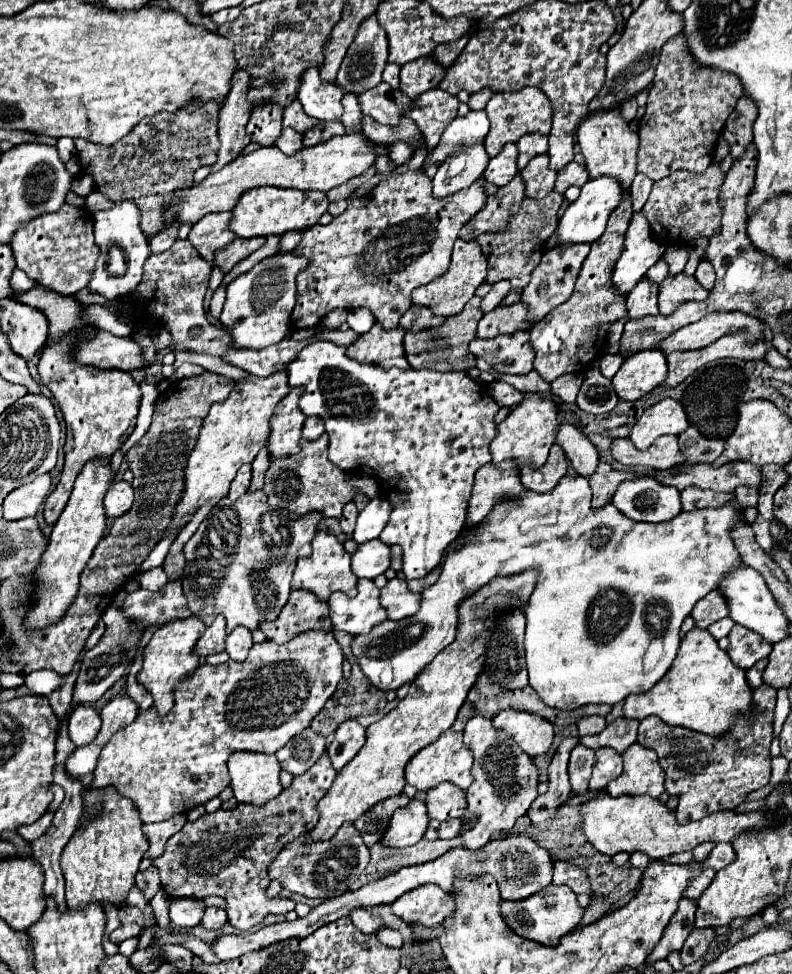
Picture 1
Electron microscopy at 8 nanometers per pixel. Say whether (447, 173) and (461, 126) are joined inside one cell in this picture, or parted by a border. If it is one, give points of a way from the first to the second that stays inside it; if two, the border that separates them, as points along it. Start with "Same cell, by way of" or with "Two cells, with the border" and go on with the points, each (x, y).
Two cells, with the border (438, 166), (461, 148), (485, 144)

